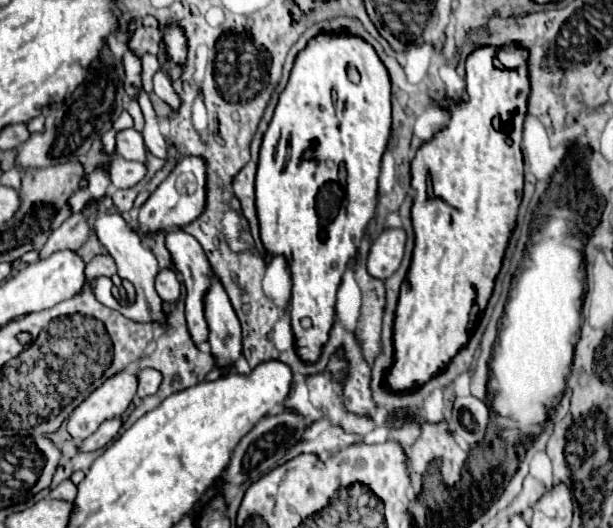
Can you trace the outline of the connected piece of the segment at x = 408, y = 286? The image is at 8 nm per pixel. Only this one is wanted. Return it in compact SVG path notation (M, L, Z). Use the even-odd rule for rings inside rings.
M515 42L499 48L481 46L473 50L465 60L465 92L469 100L451 100L447 96L439 100L449 112L449 124L433 134L411 160L411 186L415 190L411 220L415 228L415 248L411 268L401 284L395 314L395 364L387 376L387 384L391 384L395 392L409 392L415 384L427 382L447 366L477 328L493 292L493 282L501 268L507 240L515 228L517 208L523 196L521 130L531 92L527 60L529 52ZM495 118L501 120L497 128L493 126Z

